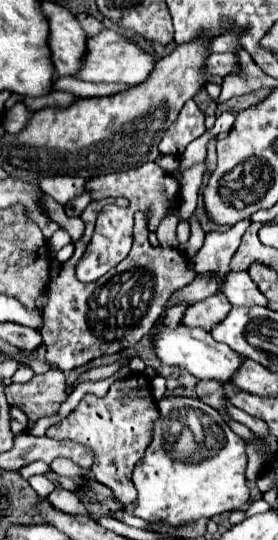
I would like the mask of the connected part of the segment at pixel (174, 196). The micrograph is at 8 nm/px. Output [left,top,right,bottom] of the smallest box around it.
[85,163,179,231]

